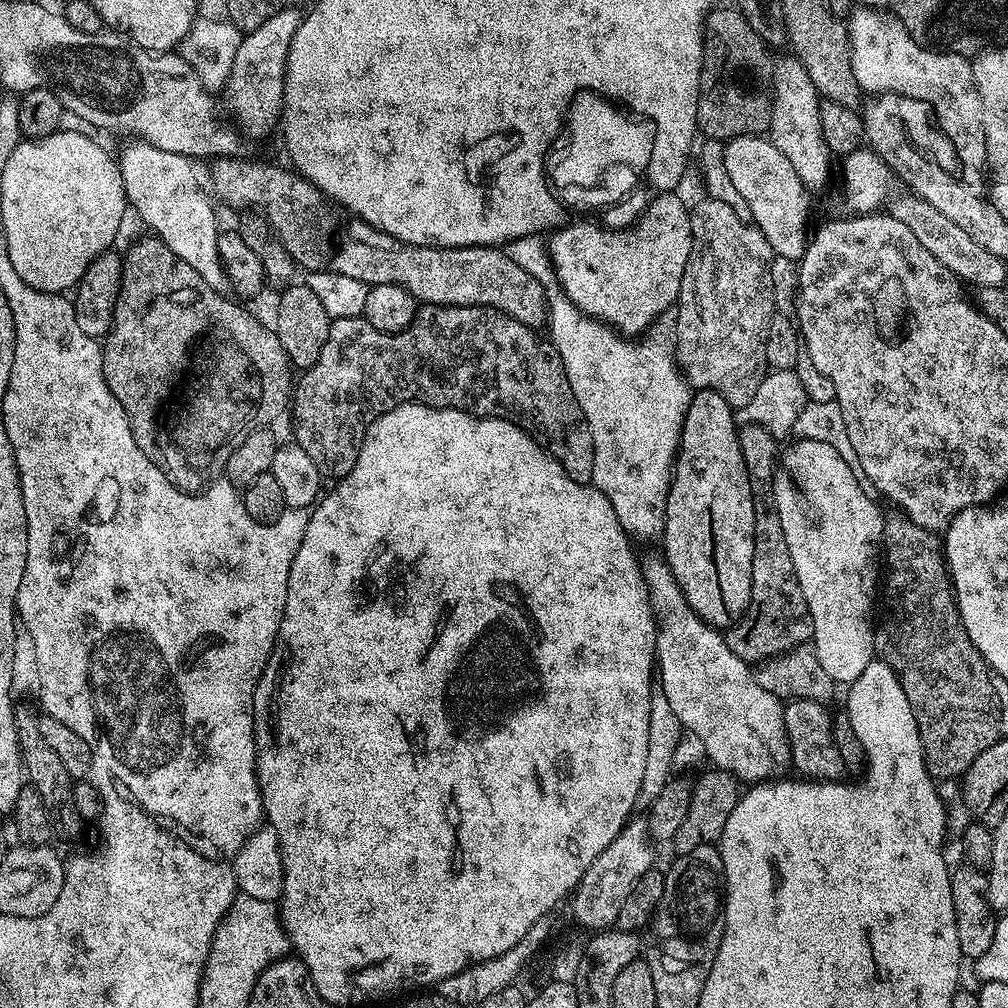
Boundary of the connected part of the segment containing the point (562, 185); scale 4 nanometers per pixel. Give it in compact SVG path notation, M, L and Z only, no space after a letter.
M597 89L574 90L561 111L552 140L540 152L543 193L557 204L560 221L567 221L575 212L619 205L620 199L648 176L658 135L659 127L647 113L605 100Z

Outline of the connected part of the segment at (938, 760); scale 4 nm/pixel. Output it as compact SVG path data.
M896 514L896 517L889 519L884 526L884 543L883 551L888 556L888 568L886 564L886 584L888 580L888 613L884 616L884 621L879 621L878 627L875 629L876 634L876 656L885 660L886 663L894 670L894 674L898 678L898 682L902 686L902 690L906 690L906 702L910 702L910 710L914 710L914 718L918 722L918 730L920 731L920 741L924 747L924 761L928 767L928 772L933 778L941 778L940 776L957 776L963 777L968 767L974 762L974 758L978 758L978 754L982 754L982 750L986 750L1000 736L1000 717L998 715L998 701L994 688L991 685L992 672L988 663L985 662L983 654L974 646L974 642L970 642L970 634L966 634L966 630L960 621L960 612L956 609L956 598L952 591L950 577L946 571L946 565L942 557L942 540L935 532L927 532L922 526L918 526L910 522L903 515Z

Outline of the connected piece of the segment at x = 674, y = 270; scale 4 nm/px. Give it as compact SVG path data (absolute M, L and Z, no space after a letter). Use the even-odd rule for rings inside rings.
M662 192L653 197L648 209L638 216L635 223L623 230L607 230L594 224L572 223L555 229L562 236L564 246L550 257L552 269L556 272L556 278L569 302L579 312L611 326L617 333L628 338L635 337L632 336L635 332L646 331L667 308L669 311L679 300L682 274L686 270L686 262L692 249L692 213L689 205L684 205L676 192Z

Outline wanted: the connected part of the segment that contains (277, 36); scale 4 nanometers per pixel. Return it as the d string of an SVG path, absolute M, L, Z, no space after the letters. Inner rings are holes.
M285 6L274 14L274 18L269 18L258 26L258 30L247 33L241 39L238 46L238 55L234 57L234 70L230 70L230 78L226 85L226 93L232 99L232 108L236 111L236 116L240 119L239 127L245 133L252 136L268 136L272 131L277 131L284 114L284 79L286 78L286 66L288 65L288 55L290 54L290 42L298 30L302 19L302 12L291 6Z

